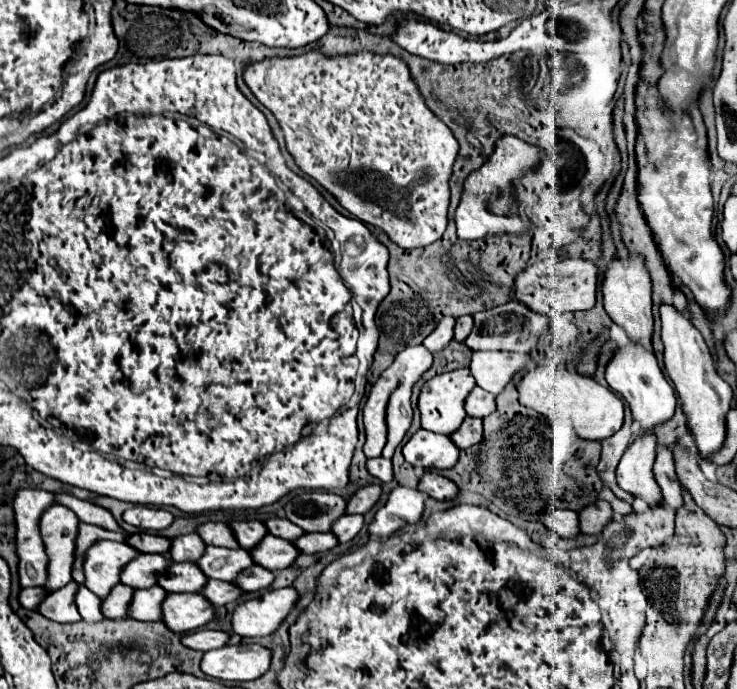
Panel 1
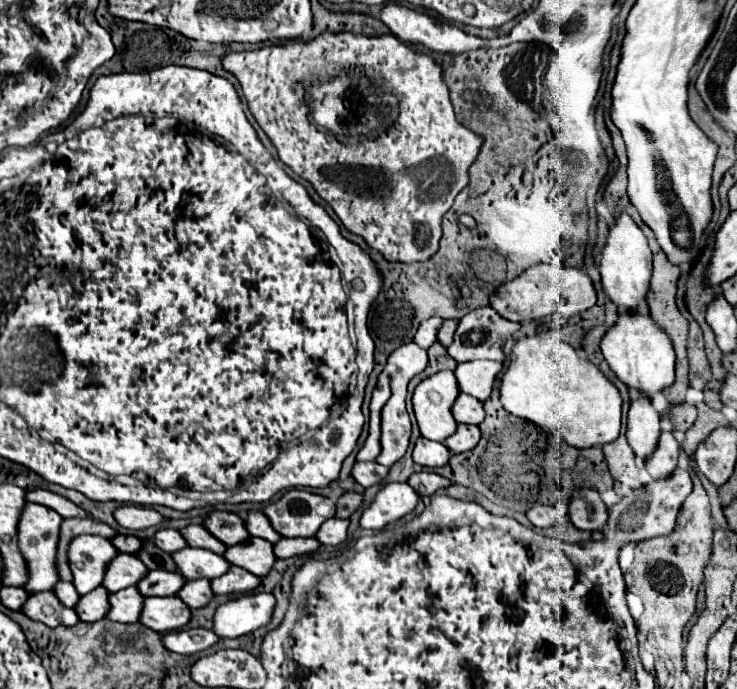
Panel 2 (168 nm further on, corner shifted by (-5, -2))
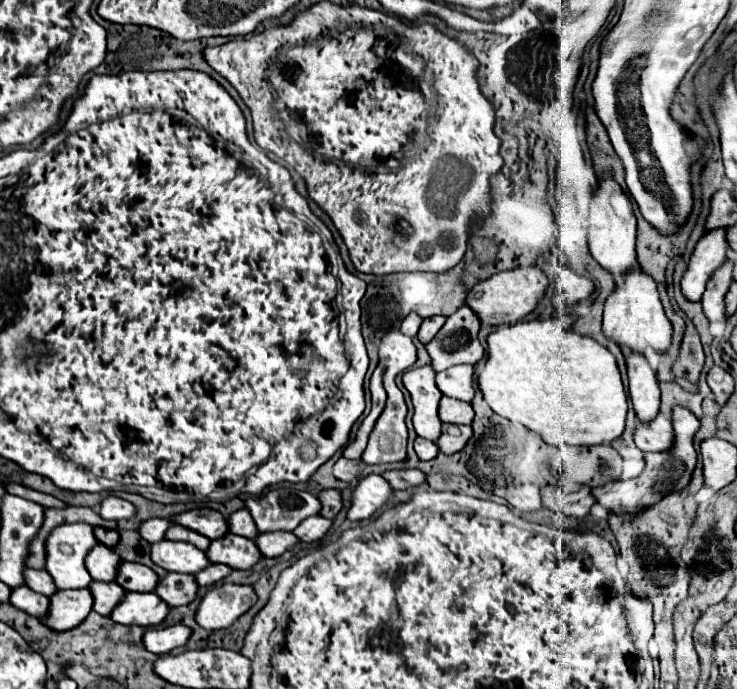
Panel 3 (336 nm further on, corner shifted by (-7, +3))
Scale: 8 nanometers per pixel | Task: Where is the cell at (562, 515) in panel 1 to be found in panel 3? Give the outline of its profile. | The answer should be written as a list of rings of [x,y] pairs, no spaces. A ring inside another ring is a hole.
[[[519,484],[519,486],[505,486],[505,488],[495,488],[493,494],[505,498],[513,508],[521,512],[533,512],[543,506],[539,488],[533,484]]]

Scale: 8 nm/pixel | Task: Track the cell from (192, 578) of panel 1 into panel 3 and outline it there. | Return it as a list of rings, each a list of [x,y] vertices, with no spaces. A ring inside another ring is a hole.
[[[121,562],[119,574],[115,576],[119,586],[123,586],[129,592],[153,592],[157,586],[157,574],[137,562]]]

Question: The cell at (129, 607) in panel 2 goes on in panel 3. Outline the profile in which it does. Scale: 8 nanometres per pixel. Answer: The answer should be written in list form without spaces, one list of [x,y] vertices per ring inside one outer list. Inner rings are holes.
[[[91,582],[87,588],[95,598],[93,610],[101,616],[109,616],[109,612],[119,604],[125,594],[125,590],[117,582]]]

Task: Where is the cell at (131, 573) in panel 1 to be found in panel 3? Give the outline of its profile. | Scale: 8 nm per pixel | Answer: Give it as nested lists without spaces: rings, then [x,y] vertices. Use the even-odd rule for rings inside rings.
[[[97,544],[87,552],[87,572],[93,580],[111,582],[117,576],[117,568],[121,564],[121,558],[107,546]]]

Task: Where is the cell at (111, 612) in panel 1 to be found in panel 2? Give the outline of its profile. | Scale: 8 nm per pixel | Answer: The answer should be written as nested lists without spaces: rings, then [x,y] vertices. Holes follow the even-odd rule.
[[[97,587],[93,589],[89,595],[83,595],[79,605],[75,607],[75,611],[79,613],[81,621],[101,621],[109,615],[111,611],[111,603],[109,603],[109,591],[105,591],[105,587]]]

